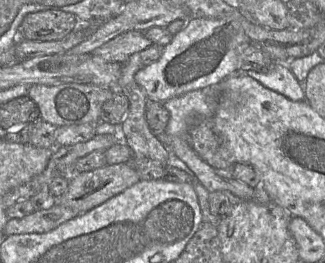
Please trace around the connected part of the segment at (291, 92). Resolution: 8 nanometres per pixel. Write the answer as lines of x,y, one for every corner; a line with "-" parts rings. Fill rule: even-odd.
275,63
273,68
266,72
240,72
255,79
266,88
275,91
292,101
305,101
306,96
301,84
287,64

